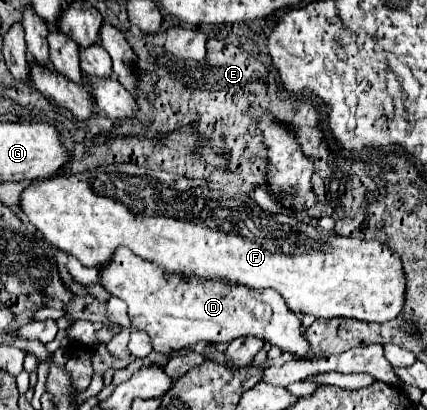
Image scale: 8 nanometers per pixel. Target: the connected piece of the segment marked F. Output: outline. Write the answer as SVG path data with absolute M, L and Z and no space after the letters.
M122 163L122 165L100 165L96 169L90 169L90 171L82 171L82 173L76 173L76 175L58 175L58 177L52 177L52 179L46 179L46 181L40 181L40 183L28 183L22 193L20 193L20 209L22 213L26 215L26 219L44 235L44 239L58 247L60 251L64 253L70 253L74 255L82 265L86 267L98 267L98 265L104 265L116 247L128 247L130 251L134 251L136 255L140 255L142 259L162 267L162 269L168 269L168 271L180 271L180 273L194 273L202 279L214 279L214 277L222 277L226 279L228 283L242 283L246 287L252 287L252 289L266 289L266 287L272 287L276 289L286 305L296 313L310 313L314 317L320 317L320 319L334 319L334 317L352 317L352 319L362 319L366 321L372 319L374 323L384 323L384 321L390 321L390 319L396 319L402 311L404 311L404 303L406 303L406 275L404 275L404 269L402 269L402 263L400 263L400 255L394 253L388 245L380 243L378 239L370 239L370 241L364 241L364 239L356 239L356 237L342 237L334 231L322 231L320 227L316 225L310 225L306 221L298 221L298 219L292 219L290 215L282 215L282 213L270 213L270 211L264 211L250 195L242 193L240 189L234 189L224 185L224 191L220 187L220 183L214 183L214 181L204 181L204 179L188 179L188 177L182 177L182 175L174 175L174 173L164 173L164 171L152 171L152 169L142 169L138 165L132 165L132 163Z

